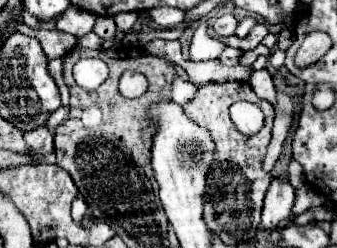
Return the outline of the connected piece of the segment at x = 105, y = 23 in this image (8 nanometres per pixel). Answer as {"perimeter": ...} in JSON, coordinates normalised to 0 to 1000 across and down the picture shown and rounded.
{"perimeter":[[[297,65],[297,73],[285,81],[279,129],[285,129],[303,161],[326,161],[326,153],[338,153],[338,81],[332,81],[326,65]]]}

